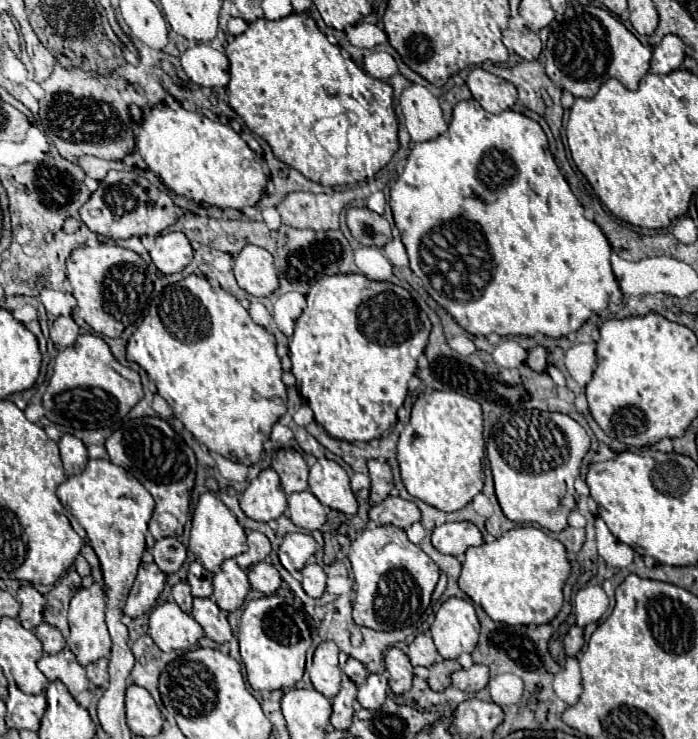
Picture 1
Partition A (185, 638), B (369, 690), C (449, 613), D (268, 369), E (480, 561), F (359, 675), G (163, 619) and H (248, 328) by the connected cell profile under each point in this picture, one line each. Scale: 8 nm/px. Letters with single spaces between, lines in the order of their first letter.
A G
B
C
D H
E
F

